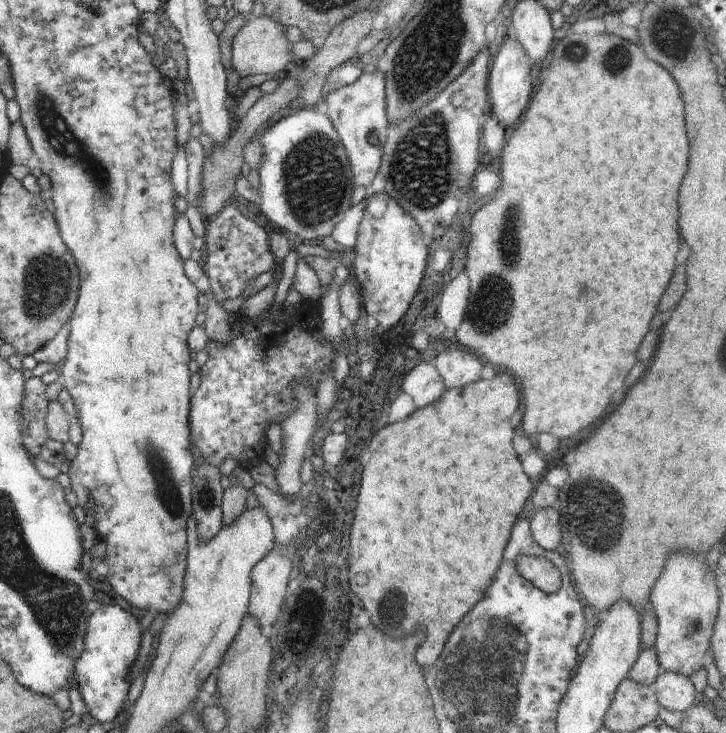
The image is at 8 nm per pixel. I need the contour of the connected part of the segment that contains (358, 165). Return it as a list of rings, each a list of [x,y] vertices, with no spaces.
[[[379,69],[371,73],[363,72],[352,84],[325,92],[326,116],[332,121],[336,132],[347,152],[352,174],[354,174],[354,196],[352,205],[361,203],[366,196],[366,188],[374,182],[380,171],[383,144],[389,130],[387,102],[385,97],[385,76]]]

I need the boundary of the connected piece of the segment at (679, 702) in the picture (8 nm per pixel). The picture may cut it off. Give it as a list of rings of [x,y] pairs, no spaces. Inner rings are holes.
[[[662,670],[651,687],[661,706],[671,711],[682,712],[700,699],[691,680],[677,672]]]

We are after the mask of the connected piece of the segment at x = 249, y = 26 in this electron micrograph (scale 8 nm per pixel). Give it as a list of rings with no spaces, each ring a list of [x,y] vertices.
[[[266,16],[246,20],[231,44],[231,65],[240,78],[250,74],[284,75],[286,65],[294,56],[292,50],[288,50],[290,42],[286,40],[283,27],[278,21]]]

